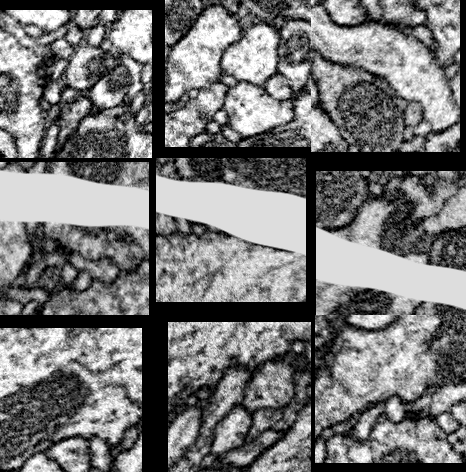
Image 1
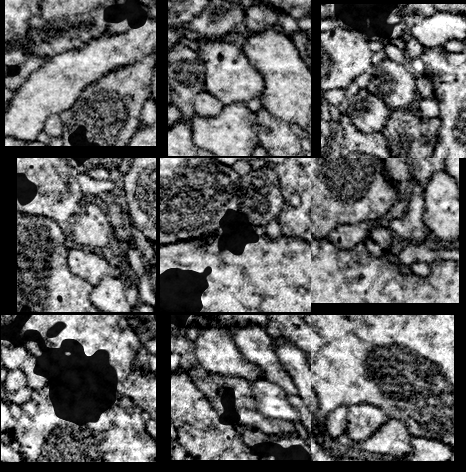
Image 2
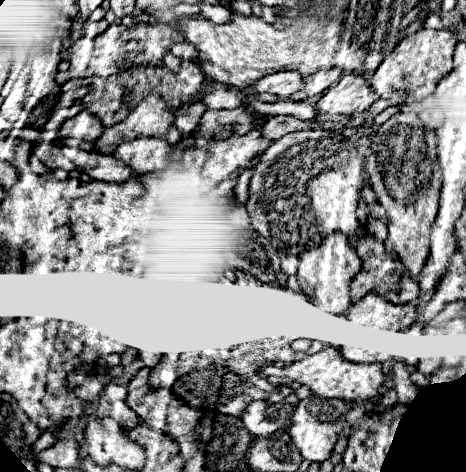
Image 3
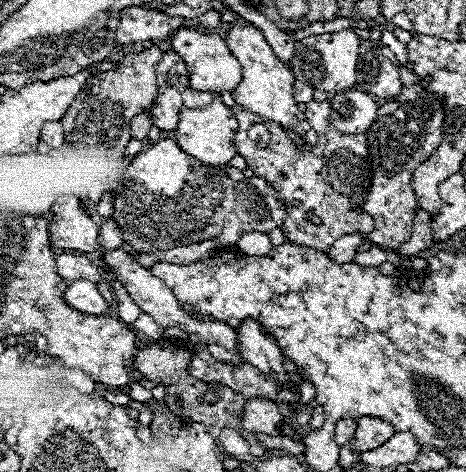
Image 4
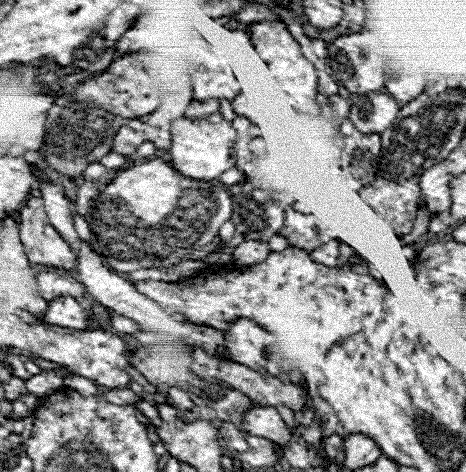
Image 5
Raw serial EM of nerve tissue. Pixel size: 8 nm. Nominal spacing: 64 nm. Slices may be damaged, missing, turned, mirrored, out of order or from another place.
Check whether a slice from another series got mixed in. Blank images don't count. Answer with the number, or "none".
none

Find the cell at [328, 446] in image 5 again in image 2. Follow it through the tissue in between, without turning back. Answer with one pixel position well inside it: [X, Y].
[337, 421]

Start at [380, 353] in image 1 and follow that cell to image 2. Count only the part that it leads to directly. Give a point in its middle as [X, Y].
[33, 298]

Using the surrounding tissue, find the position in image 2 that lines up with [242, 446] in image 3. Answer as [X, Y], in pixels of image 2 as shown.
[401, 112]

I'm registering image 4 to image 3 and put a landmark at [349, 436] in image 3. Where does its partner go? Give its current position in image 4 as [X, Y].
[310, 22]

